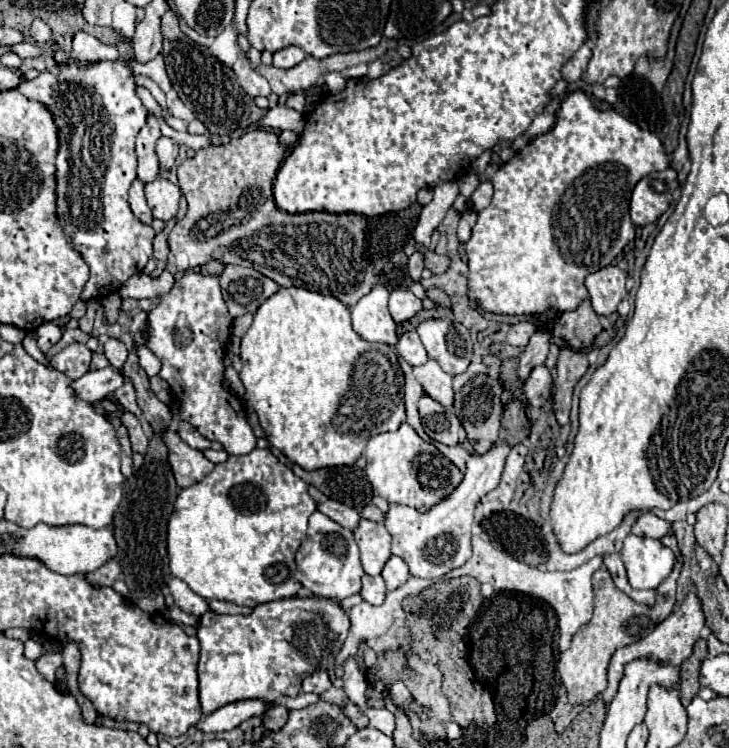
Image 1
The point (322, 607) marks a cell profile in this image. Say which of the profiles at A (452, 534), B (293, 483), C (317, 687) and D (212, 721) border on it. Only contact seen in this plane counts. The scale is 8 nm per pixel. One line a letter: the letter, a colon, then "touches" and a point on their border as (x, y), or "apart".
A: apart
B: touches (275, 599)
C: touches (310, 674)
D: touches (237, 701)

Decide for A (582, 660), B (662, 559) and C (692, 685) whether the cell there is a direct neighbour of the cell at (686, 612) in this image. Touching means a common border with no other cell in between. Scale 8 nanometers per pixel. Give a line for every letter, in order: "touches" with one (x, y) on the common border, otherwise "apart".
A: touches (633, 643)
B: apart
C: touches (691, 651)

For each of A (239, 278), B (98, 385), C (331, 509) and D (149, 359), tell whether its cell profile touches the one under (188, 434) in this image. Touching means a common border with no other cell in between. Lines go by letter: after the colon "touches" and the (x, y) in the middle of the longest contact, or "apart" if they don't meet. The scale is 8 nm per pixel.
A: apart
B: apart
C: apart
D: apart

